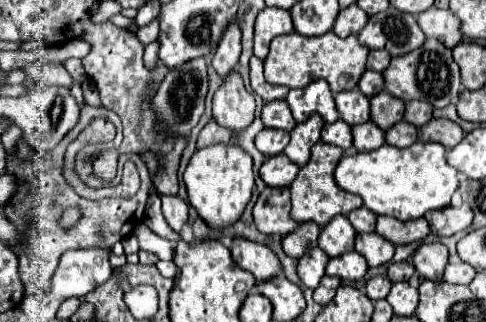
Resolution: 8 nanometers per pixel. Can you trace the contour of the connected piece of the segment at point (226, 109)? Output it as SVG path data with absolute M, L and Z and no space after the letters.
M232 71L214 95L214 119L232 133L244 131L254 121L254 97L246 91L240 75Z

